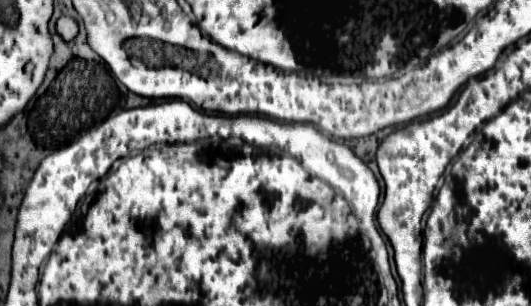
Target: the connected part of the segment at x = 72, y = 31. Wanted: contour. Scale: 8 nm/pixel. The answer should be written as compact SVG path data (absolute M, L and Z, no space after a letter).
M62 16L58 22L56 22L56 30L58 34L64 38L64 40L74 40L78 36L78 24L74 18L68 18L68 16Z

